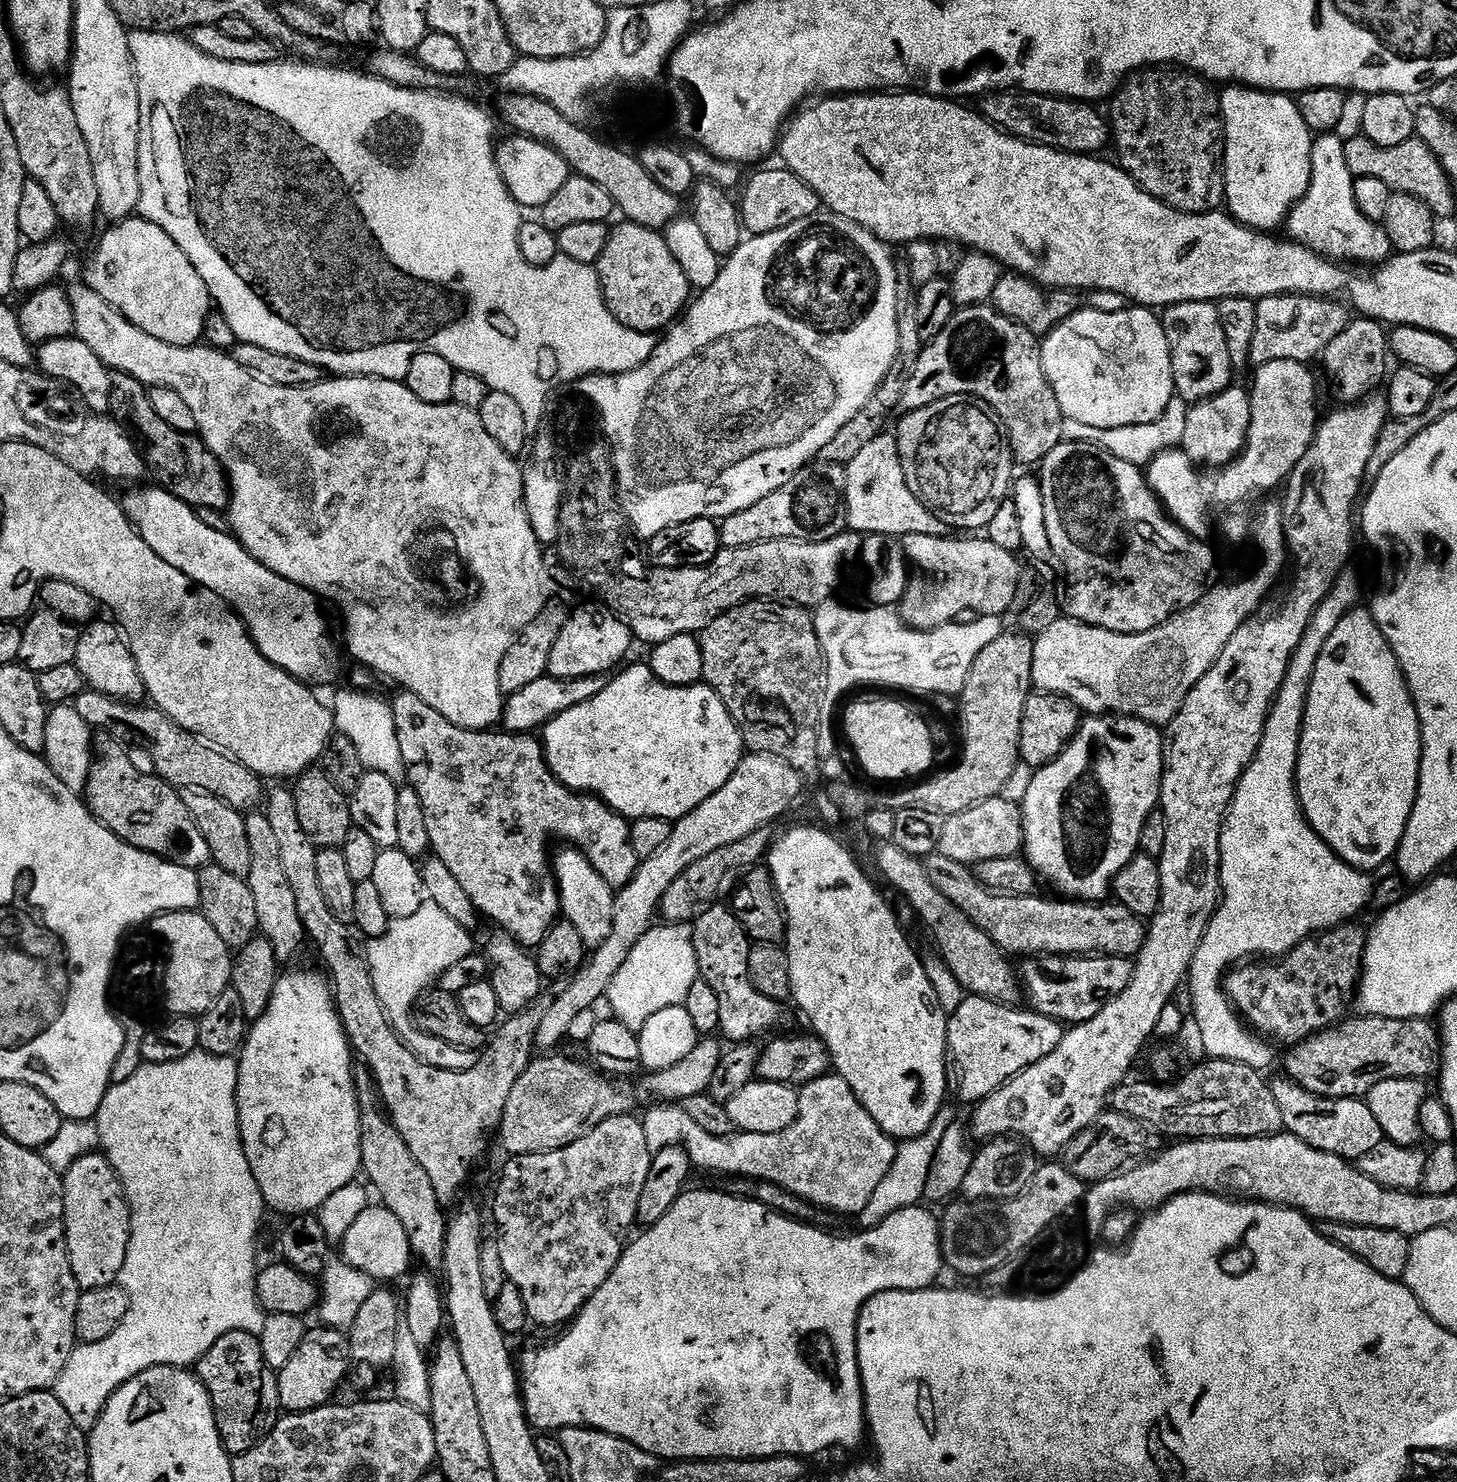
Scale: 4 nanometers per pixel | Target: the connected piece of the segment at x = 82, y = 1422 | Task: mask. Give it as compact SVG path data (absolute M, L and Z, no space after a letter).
M199 1050L186 1054L186 1058L178 1058L178 1062L162 1062L161 1064L141 1064L140 1069L126 1082L112 1084L108 1092L102 1098L102 1106L91 1120L65 1120L58 1130L58 1138L50 1142L42 1149L42 1155L46 1162L55 1172L65 1173L78 1162L80 1158L88 1155L90 1150L101 1148L103 1155L108 1157L110 1166L118 1174L118 1178L124 1187L124 1193L130 1206L132 1215L132 1229L130 1230L130 1246L126 1250L126 1262L122 1266L119 1287L126 1290L130 1310L126 1310L126 1318L122 1318L122 1326L110 1334L110 1338L102 1338L102 1342L93 1344L77 1343L76 1349L70 1354L66 1362L66 1370L62 1370L54 1389L58 1402L66 1406L66 1414L74 1418L78 1430L91 1433L92 1427L98 1422L102 1410L108 1405L108 1399L126 1382L130 1382L138 1374L142 1374L151 1368L158 1366L170 1366L171 1368L191 1369L206 1355L210 1346L218 1342L231 1332L245 1332L260 1337L264 1325L265 1310L258 1302L256 1293L256 1246L258 1240L251 1228L264 1220L266 1205L262 1200L262 1190L258 1190L258 1182L254 1182L254 1170L250 1170L250 1162L246 1162L246 1150L242 1146L242 1134L238 1122L238 1070L240 1065L236 1056L215 1056L209 1052Z

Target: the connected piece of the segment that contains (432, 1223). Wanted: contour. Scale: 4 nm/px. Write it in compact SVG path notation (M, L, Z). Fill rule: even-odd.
M367 1070L356 1072L356 1093L360 1103L360 1145L362 1146L362 1172L380 1195L379 1203L402 1222L406 1229L406 1238L410 1238L413 1257L420 1260L425 1269L440 1270L444 1267L446 1254L446 1234L448 1216L445 1205L440 1203L438 1194L434 1194L434 1185L426 1175L426 1170L418 1166L410 1146L398 1134L387 1111L381 1107L382 1101L374 1083L374 1077Z

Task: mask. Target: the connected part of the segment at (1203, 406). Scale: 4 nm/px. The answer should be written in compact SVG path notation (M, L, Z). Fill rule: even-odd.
M1239 386L1227 388L1222 394L1211 396L1208 400L1201 400L1199 404L1189 407L1182 451L1197 466L1207 466L1215 470L1229 464L1244 450L1244 440L1248 437L1251 417L1252 397Z

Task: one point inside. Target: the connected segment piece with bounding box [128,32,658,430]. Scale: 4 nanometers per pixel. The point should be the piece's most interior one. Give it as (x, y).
(336, 218)

